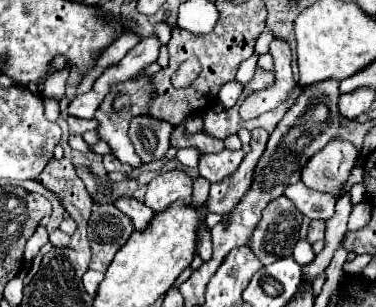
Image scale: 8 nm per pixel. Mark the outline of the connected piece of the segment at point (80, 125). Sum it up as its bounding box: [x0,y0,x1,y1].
[69,117,97,135]

